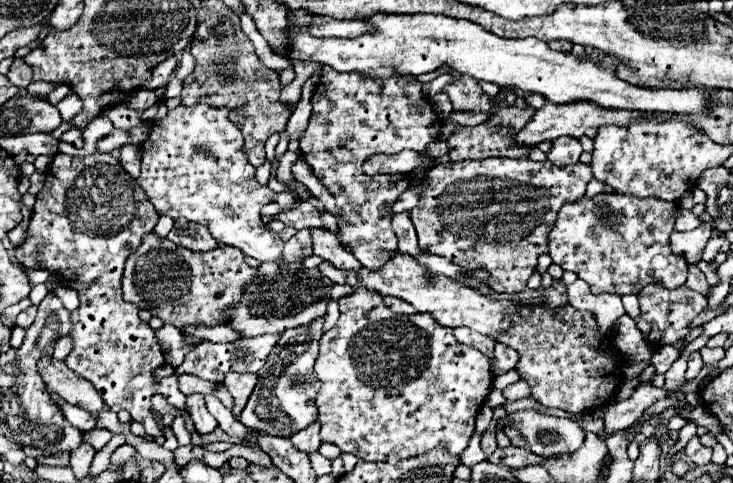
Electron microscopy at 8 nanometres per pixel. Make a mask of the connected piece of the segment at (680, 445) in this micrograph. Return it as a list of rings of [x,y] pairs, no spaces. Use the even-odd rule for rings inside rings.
[[[689,420],[681,430],[679,430],[679,440],[677,440],[677,444],[669,450],[669,456],[673,456],[675,452],[679,452],[679,450],[683,450],[685,448],[685,444],[693,438],[693,434],[697,432],[697,422],[695,420]]]

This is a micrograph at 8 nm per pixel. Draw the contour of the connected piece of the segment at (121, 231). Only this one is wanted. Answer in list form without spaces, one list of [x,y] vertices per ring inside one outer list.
[[[59,152],[59,154],[55,154],[55,158],[53,158],[53,162],[51,162],[51,168],[47,170],[43,190],[37,194],[37,202],[35,202],[35,206],[33,206],[31,224],[29,224],[29,228],[27,228],[27,238],[25,238],[23,246],[15,250],[17,262],[19,262],[21,266],[25,266],[25,268],[47,268],[49,272],[57,272],[57,274],[61,276],[63,284],[65,284],[67,288],[77,290],[77,294],[79,294],[81,306],[77,308],[77,312],[71,314],[71,322],[73,322],[73,330],[71,330],[73,350],[71,350],[69,356],[65,358],[65,364],[69,364],[69,368],[71,368],[75,374],[79,374],[81,378],[89,380],[89,382],[95,386],[95,390],[101,394],[103,402],[105,402],[109,408],[121,406],[123,410],[127,410],[127,412],[131,414],[133,420],[139,420],[139,422],[141,422],[141,420],[153,420],[153,426],[155,426],[155,418],[153,418],[151,406],[149,406],[151,396],[153,396],[153,394],[161,394],[161,396],[167,398],[167,402],[169,402],[171,406],[175,406],[175,408],[185,408],[185,394],[179,392],[179,388],[177,388],[177,378],[169,378],[169,376],[167,376],[167,378],[157,378],[157,376],[155,376],[155,372],[165,364],[163,350],[161,350],[161,346],[159,346],[159,342],[157,342],[155,332],[151,330],[151,326],[139,318],[139,308],[137,308],[135,304],[129,304],[129,302],[123,300],[123,296],[121,296],[121,276],[123,276],[125,260],[127,260],[129,254],[141,244],[141,238],[143,238],[147,232],[153,232],[157,220],[159,220],[159,214],[157,214],[157,210],[153,208],[153,204],[149,202],[145,190],[137,184],[135,178],[129,176],[129,172],[123,170],[123,166],[119,164],[119,160],[115,160],[111,154],[95,152],[95,154],[91,154],[91,156],[81,156],[81,158],[79,158],[79,156],[69,156],[69,154],[61,154],[61,152]]]

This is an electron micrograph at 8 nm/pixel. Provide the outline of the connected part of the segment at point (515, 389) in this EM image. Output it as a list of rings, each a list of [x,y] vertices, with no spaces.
[[[519,380],[519,382],[511,384],[511,386],[507,386],[507,388],[503,390],[503,396],[505,396],[505,400],[509,400],[509,402],[527,398],[527,396],[531,396],[531,392],[529,392],[529,384],[527,384],[525,380]]]

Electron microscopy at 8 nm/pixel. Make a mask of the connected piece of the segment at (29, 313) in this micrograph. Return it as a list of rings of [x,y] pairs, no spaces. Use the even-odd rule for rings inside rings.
[[[29,306],[27,310],[23,310],[23,312],[17,316],[17,326],[29,328],[29,324],[35,320],[35,314],[37,314],[37,306]]]

